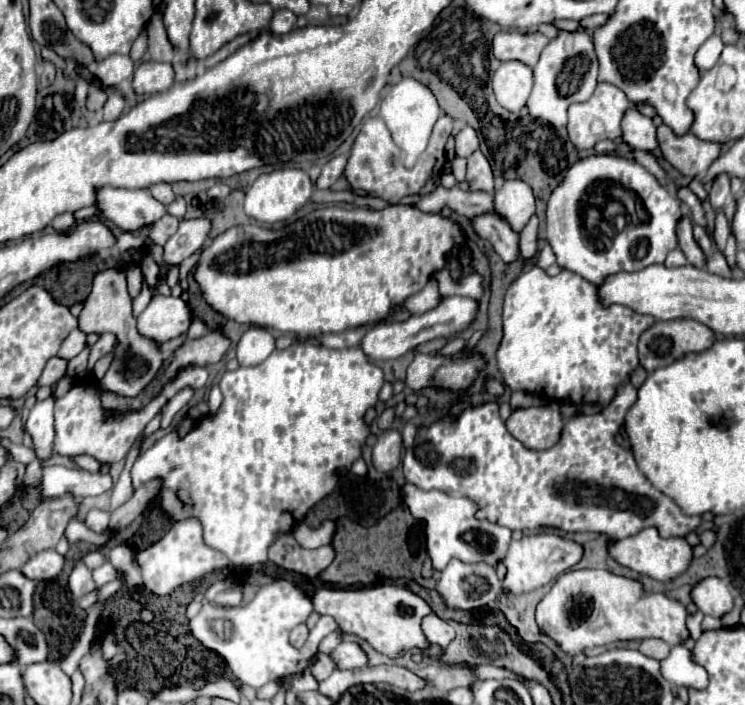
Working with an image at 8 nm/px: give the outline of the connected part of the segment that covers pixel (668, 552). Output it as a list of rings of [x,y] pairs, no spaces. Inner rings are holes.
[[[645,528],[639,534],[635,534],[633,538],[615,540],[609,546],[609,552],[619,564],[623,564],[623,566],[627,566],[639,574],[645,574],[649,578],[661,580],[661,582],[673,580],[673,578],[681,576],[683,572],[687,572],[691,558],[693,558],[693,548],[687,544],[687,540],[683,540],[683,538],[661,538],[657,534],[657,530],[653,530],[653,528]]]

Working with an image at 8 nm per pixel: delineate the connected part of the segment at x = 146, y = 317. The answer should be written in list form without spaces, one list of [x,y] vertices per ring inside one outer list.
[[[157,294],[149,306],[137,318],[137,330],[141,336],[167,342],[189,330],[191,310],[181,298]]]

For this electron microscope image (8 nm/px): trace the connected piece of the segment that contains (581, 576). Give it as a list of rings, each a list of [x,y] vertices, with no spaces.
[[[569,570],[555,580],[553,588],[539,602],[537,624],[541,632],[551,636],[569,656],[613,640],[661,638],[671,646],[683,644],[689,638],[685,606],[663,594],[651,594],[641,600],[641,592],[643,588],[637,580],[615,576],[605,570]]]

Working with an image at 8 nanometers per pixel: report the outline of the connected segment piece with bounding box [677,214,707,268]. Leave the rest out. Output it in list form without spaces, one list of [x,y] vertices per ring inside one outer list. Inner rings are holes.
[[[685,214],[685,218],[681,218],[681,226],[677,228],[677,236],[679,236],[679,248],[681,248],[683,254],[687,256],[689,264],[693,264],[693,266],[697,266],[697,268],[705,268],[707,256],[703,254],[703,250],[699,248],[699,244],[697,244],[695,238],[693,238],[691,222],[689,222],[689,216],[687,216],[687,214]]]

